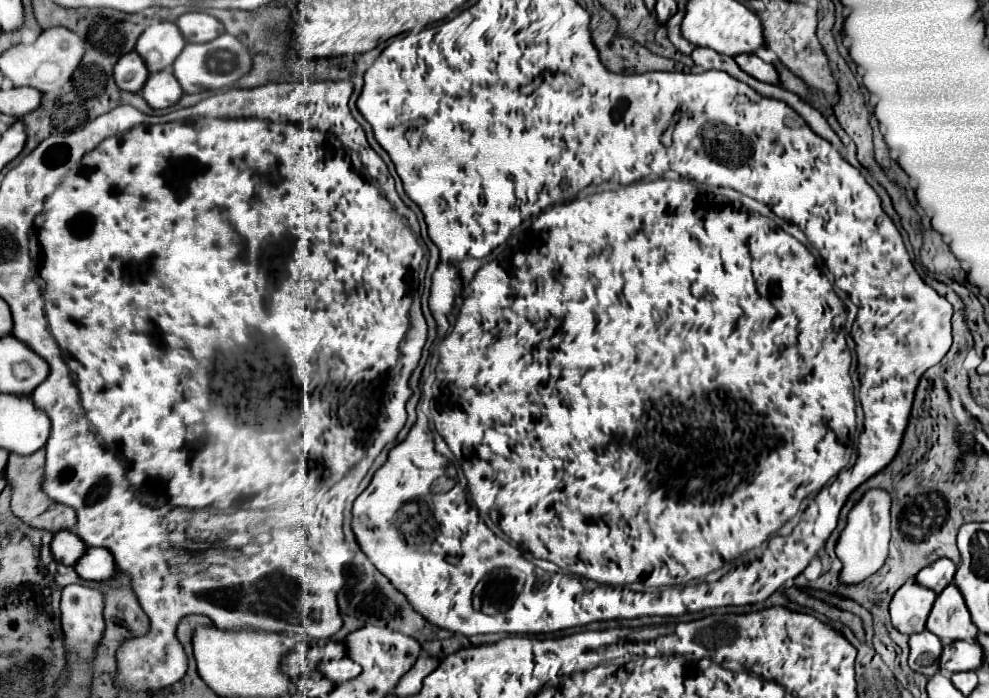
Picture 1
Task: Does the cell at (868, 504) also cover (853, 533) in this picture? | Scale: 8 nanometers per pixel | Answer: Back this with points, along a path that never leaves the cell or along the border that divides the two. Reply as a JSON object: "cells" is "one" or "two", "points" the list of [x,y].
{"cells":"one","points":[[861,519]]}

